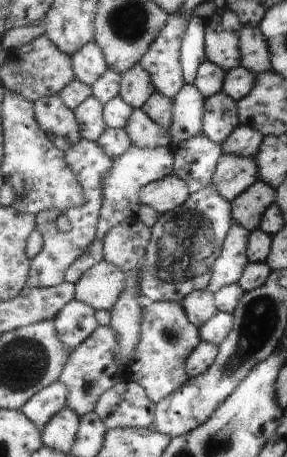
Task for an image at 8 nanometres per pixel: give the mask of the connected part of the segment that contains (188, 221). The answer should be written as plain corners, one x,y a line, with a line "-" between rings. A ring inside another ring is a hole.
213,185
196,192
183,207
163,214
152,228
153,236
148,255
140,266
142,278
142,302
153,303
162,300
183,302
198,290
210,290
215,274
216,262
224,253
224,246
232,232
234,222
233,205

